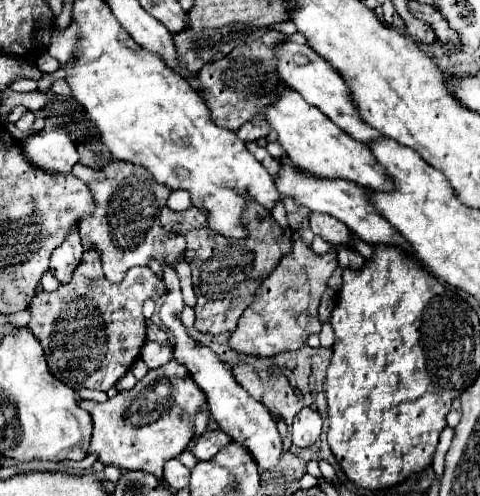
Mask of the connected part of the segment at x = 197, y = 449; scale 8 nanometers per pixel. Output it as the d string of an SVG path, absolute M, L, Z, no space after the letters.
M207 429L201 437L197 437L197 443L189 447L189 451L199 459L199 461L209 461L215 457L215 453L231 443L229 435L223 433L221 429Z

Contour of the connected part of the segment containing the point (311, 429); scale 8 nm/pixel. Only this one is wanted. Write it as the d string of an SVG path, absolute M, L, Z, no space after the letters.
M305 407L301 409L291 425L291 437L293 437L293 445L297 447L311 447L319 435L321 435L321 427L323 427L323 419L319 415L319 411Z

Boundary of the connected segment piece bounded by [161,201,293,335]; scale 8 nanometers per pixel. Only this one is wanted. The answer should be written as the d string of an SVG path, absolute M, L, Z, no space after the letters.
M255 201L247 203L243 221L247 227L247 237L239 241L221 235L209 235L207 217L203 211L195 207L189 207L179 215L169 211L169 207L163 207L161 211L163 227L173 233L183 233L187 241L185 261L191 265L193 285L197 295L195 327L201 333L219 335L219 333L233 331L237 327L243 309L255 299L255 293L261 287L263 279L269 277L269 273L277 267L281 257L291 251L293 245L291 229L281 231L281 227L275 223L271 213L263 209L259 203Z

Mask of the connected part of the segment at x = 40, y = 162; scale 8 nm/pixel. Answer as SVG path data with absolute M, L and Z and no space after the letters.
M43 131L39 135L23 139L21 145L27 159L49 173L67 173L73 169L75 163L79 163L77 143L61 131Z

